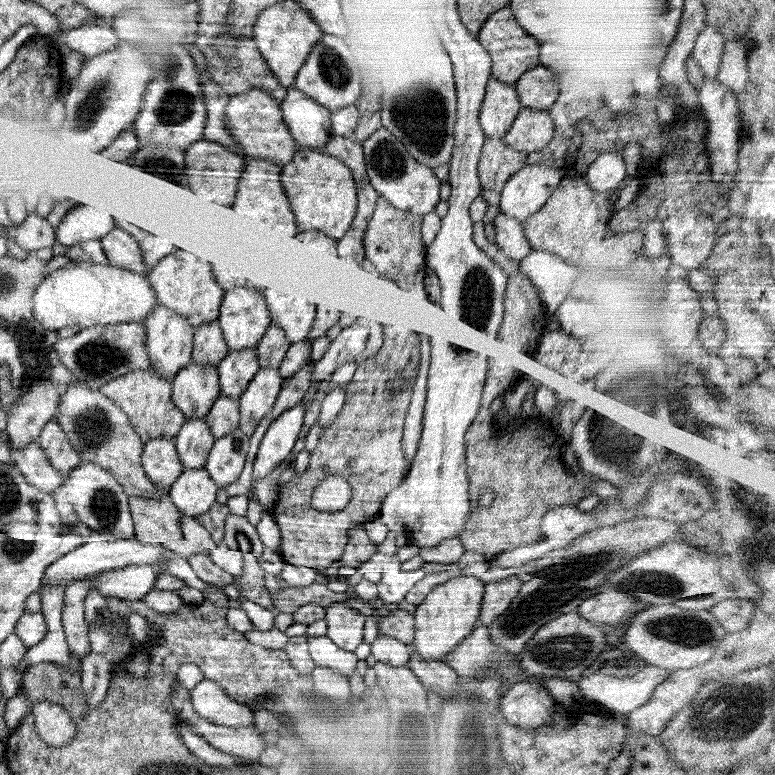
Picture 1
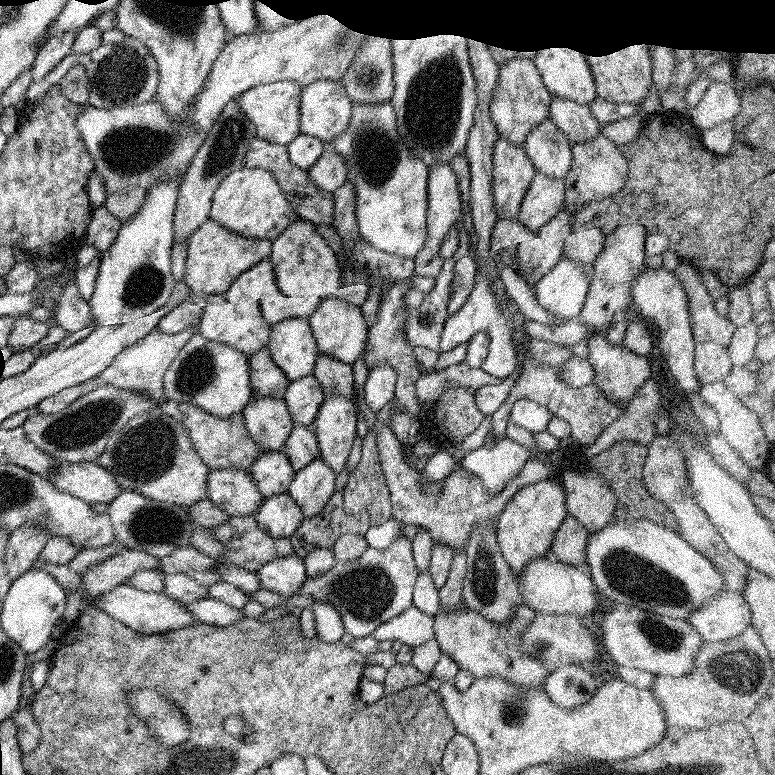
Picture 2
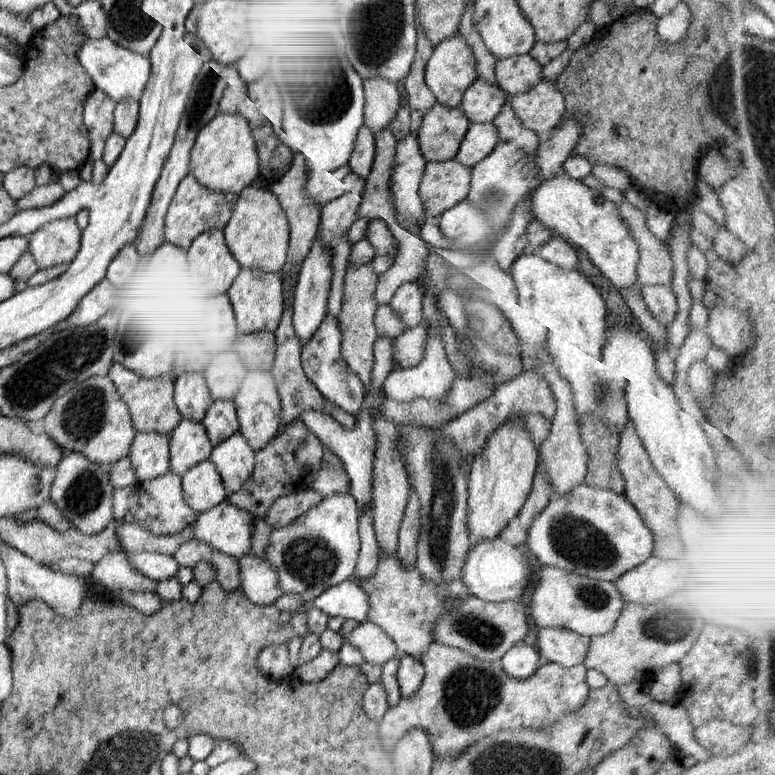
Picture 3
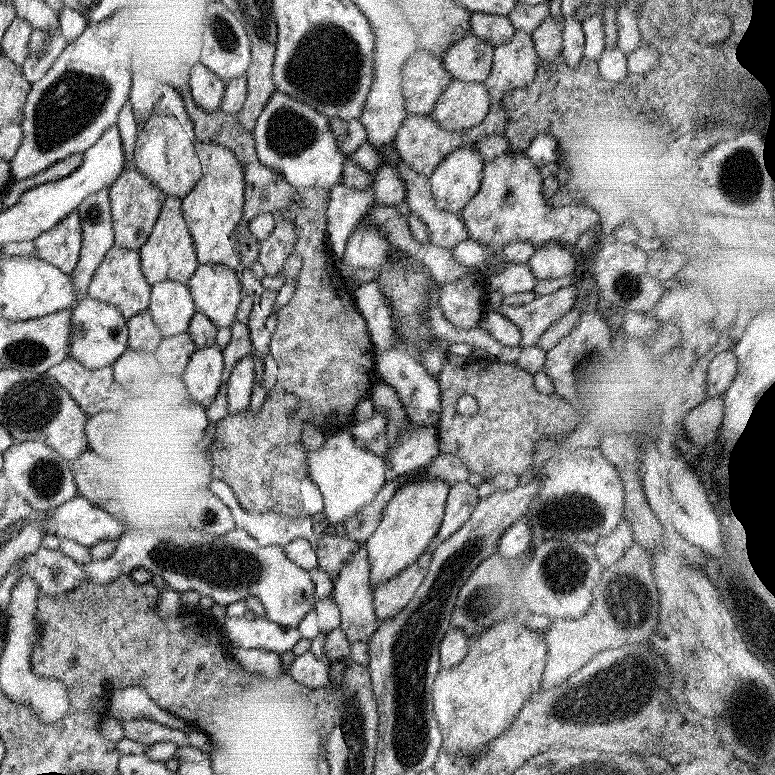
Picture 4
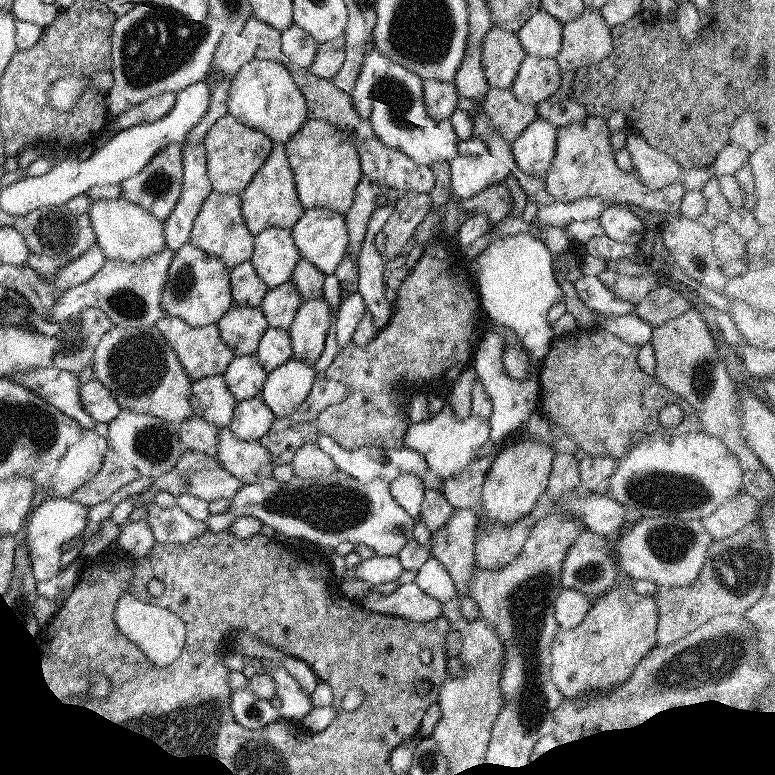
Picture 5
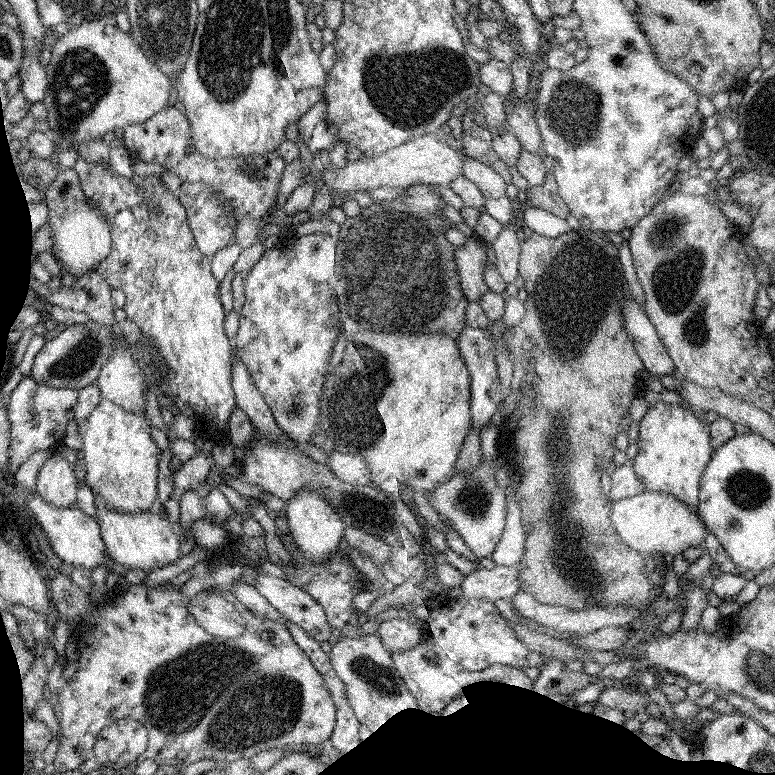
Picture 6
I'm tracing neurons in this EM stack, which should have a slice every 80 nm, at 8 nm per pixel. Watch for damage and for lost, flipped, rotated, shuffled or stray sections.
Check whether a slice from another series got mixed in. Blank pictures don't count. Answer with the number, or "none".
6

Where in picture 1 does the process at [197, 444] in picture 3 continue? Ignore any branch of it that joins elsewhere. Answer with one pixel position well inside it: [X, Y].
[194, 443]

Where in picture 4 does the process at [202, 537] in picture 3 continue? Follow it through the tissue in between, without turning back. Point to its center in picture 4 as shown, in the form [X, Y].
[80, 520]

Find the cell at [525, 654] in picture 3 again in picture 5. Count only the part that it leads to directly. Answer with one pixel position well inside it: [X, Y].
[571, 606]

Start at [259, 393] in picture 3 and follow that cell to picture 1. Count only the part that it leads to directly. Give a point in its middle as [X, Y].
[258, 399]

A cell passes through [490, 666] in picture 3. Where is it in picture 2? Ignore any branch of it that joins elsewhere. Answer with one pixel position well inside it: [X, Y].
[513, 727]

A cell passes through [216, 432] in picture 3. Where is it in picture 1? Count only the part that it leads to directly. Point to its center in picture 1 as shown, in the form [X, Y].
[224, 417]

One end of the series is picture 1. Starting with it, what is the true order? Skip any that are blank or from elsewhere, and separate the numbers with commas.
1, 4, 5, 2, 3

